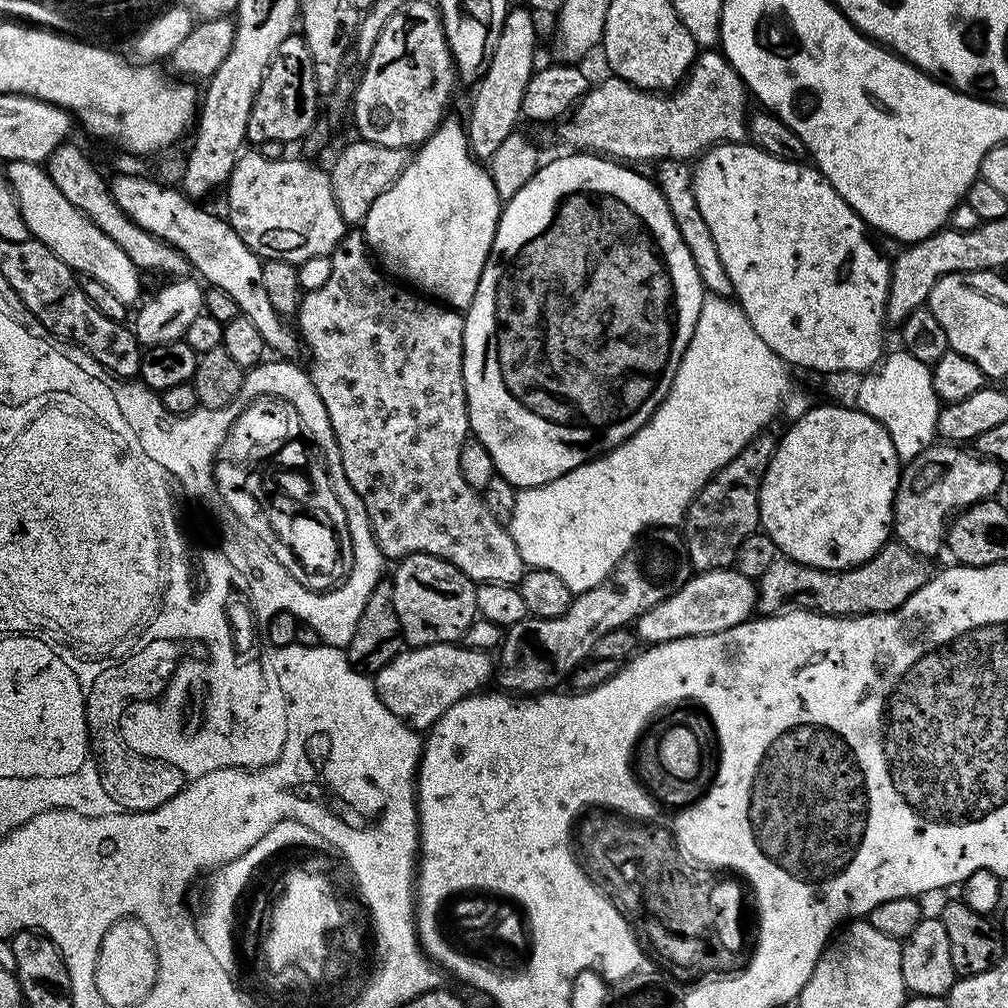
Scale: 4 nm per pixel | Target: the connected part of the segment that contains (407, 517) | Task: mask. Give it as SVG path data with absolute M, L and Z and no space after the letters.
M349 231L340 241L340 245L333 250L331 258L330 282L326 282L326 286L320 286L318 290L303 293L298 313L298 321L300 320L298 335L306 352L308 348L309 354L312 355L312 368L310 367L312 385L314 390L318 390L318 398L322 398L322 406L326 406L326 414L330 414L330 426L334 430L336 445L340 448L342 468L350 486L359 494L366 506L368 517L372 523L372 533L376 536L382 554L386 558L392 558L392 556L403 558L415 552L434 554L448 560L454 566L458 566L471 580L485 584L498 582L499 584L519 585L520 579L524 577L526 565L522 554L518 554L518 546L512 541L511 531L496 521L494 514L490 514L490 510L484 505L483 495L475 492L466 482L466 478L462 478L462 466L460 465L462 446L470 439L468 399L464 385L463 315L457 309L433 302L415 291L412 291L413 293L403 292L399 288L401 285L395 279L385 275L378 267L373 253L364 240L363 231Z

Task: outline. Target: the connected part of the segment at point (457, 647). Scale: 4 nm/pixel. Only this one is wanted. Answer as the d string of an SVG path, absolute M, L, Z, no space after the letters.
M457 642L431 644L421 648L409 647L407 650L402 650L393 660L386 662L386 666L382 666L382 670L375 672L374 683L382 706L386 706L386 710L390 710L390 714L394 714L403 724L408 724L412 728L427 730L438 722L438 718L442 718L442 714L446 714L446 710L450 710L450 706L454 706L454 702L481 691L487 685L484 683L491 676L493 679L493 653L465 648L463 643Z

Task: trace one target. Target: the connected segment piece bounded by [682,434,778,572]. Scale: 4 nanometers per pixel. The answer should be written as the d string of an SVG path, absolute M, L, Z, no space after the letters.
M761 434L752 439L726 466L704 483L684 513L682 531L696 572L735 565L738 546L760 528L760 481L776 453L777 437Z

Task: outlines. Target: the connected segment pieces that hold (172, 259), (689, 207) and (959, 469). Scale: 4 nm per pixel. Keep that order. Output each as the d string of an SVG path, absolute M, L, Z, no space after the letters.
M62 142L49 154L46 161L46 171L54 186L58 186L58 190L62 190L62 194L66 194L72 205L78 206L78 210L82 210L82 214L86 214L86 218L90 218L90 222L94 222L94 226L98 226L98 230L102 230L102 234L110 238L110 242L118 242L126 258L130 258L130 262L134 262L134 266L139 268L141 273L162 272L168 275L168 278L187 277L190 265L186 257L177 248L142 230L138 222L122 214L118 202L114 202L106 176L104 180L103 174L96 169L95 162L78 145L68 143Z
M661 160L655 168L654 183L662 198L666 198L666 206L670 206L670 218L674 218L674 226L678 226L682 242L686 242L686 250L690 250L690 259L698 270L698 278L704 284L705 293L731 297L730 274L726 274L726 266L722 266L722 258L718 258L714 234L710 234L710 226L706 226L706 218L702 218L702 210L698 210L698 198L694 198L693 169L682 160Z
M952 442L937 443L918 454L918 458L907 461L901 471L893 508L893 535L925 558L933 558L943 549L952 516L978 501L993 499L1004 482L1005 469L1000 461L964 448L967 447Z

